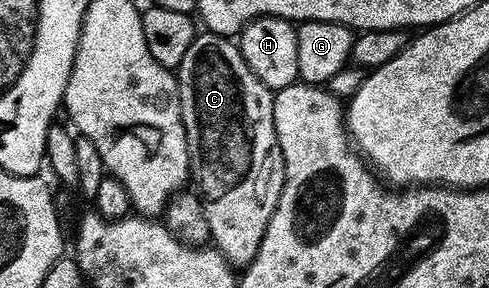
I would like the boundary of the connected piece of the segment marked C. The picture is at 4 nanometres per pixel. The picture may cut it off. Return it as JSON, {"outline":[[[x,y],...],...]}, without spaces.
{"outline":[[[199,31],[192,46],[184,54],[184,62],[176,69],[178,97],[184,122],[184,134],[188,138],[188,154],[193,179],[198,179],[197,195],[208,218],[208,230],[213,247],[221,252],[235,269],[245,269],[260,242],[272,214],[280,202],[285,186],[285,166],[278,145],[276,126],[273,125],[273,102],[275,93],[244,62],[242,52],[233,39],[217,36],[215,32]]]}

